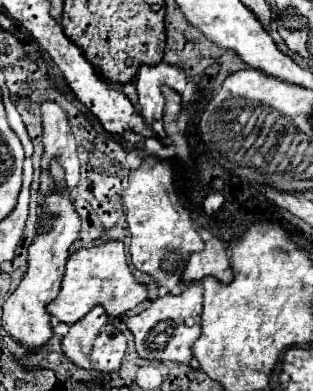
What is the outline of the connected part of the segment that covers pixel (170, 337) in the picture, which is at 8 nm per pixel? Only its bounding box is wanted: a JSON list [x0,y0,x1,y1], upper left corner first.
[125,282,203,364]

